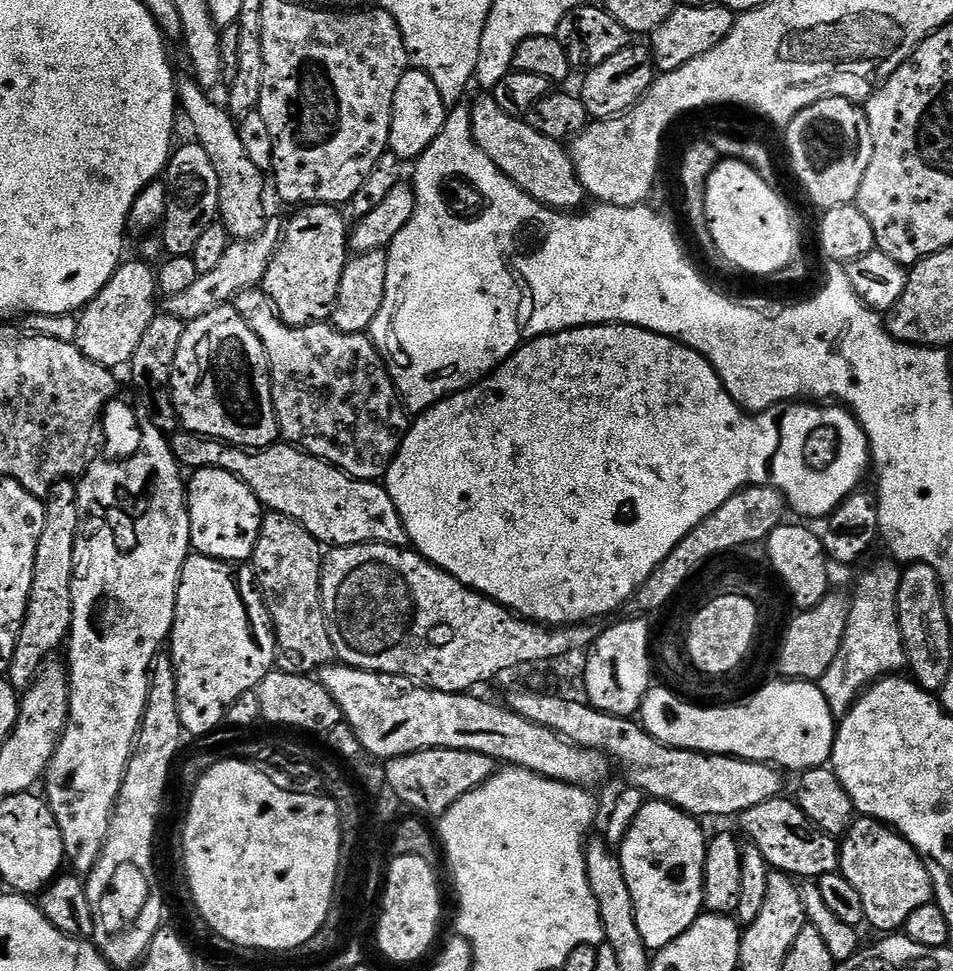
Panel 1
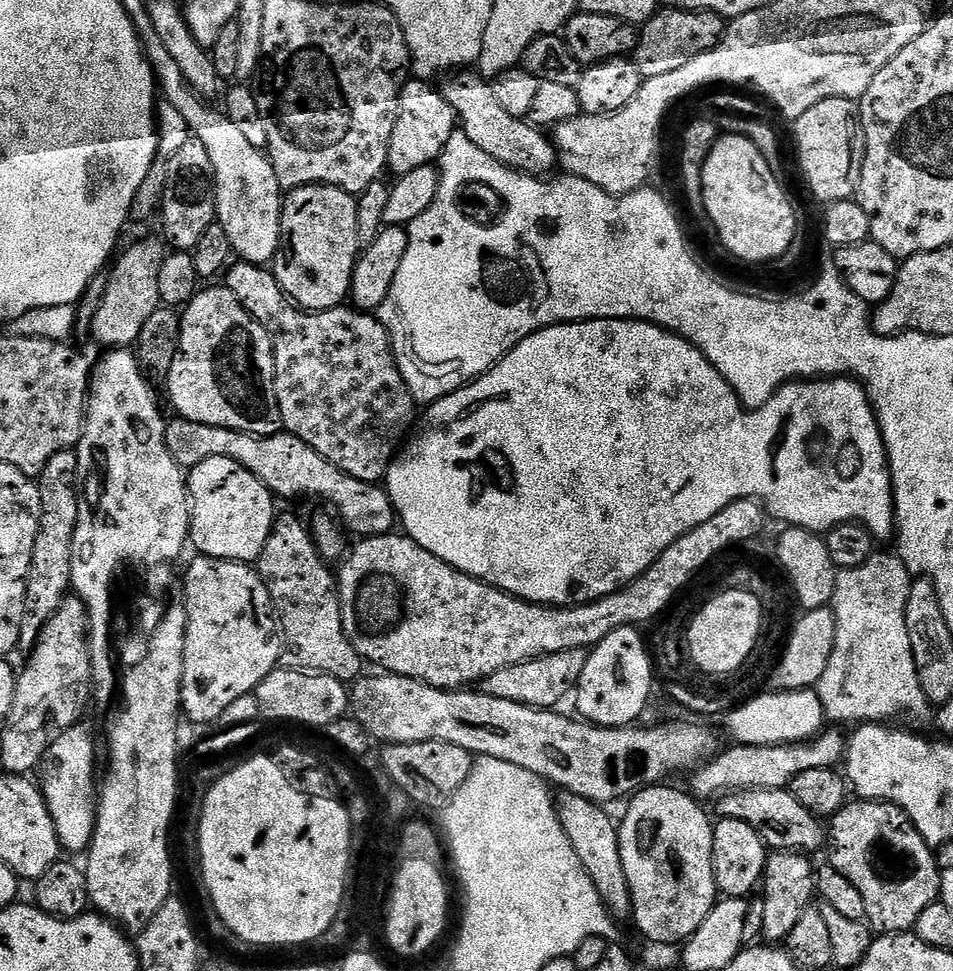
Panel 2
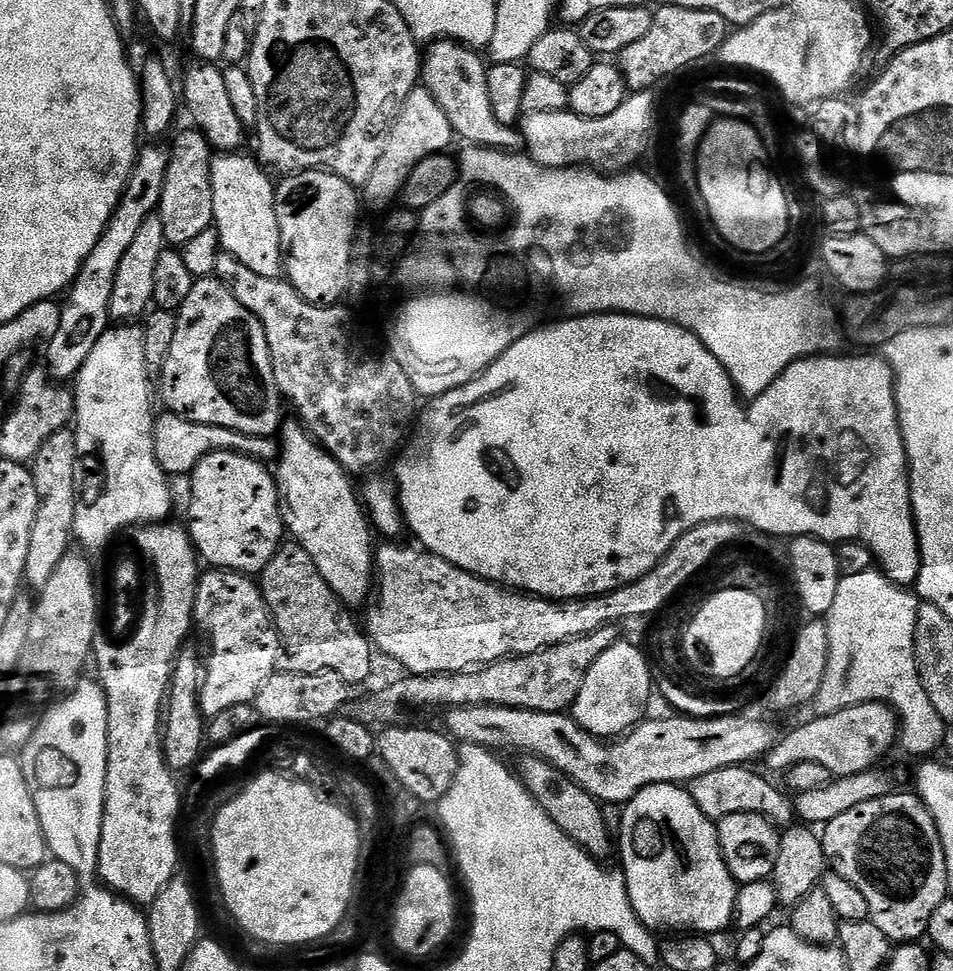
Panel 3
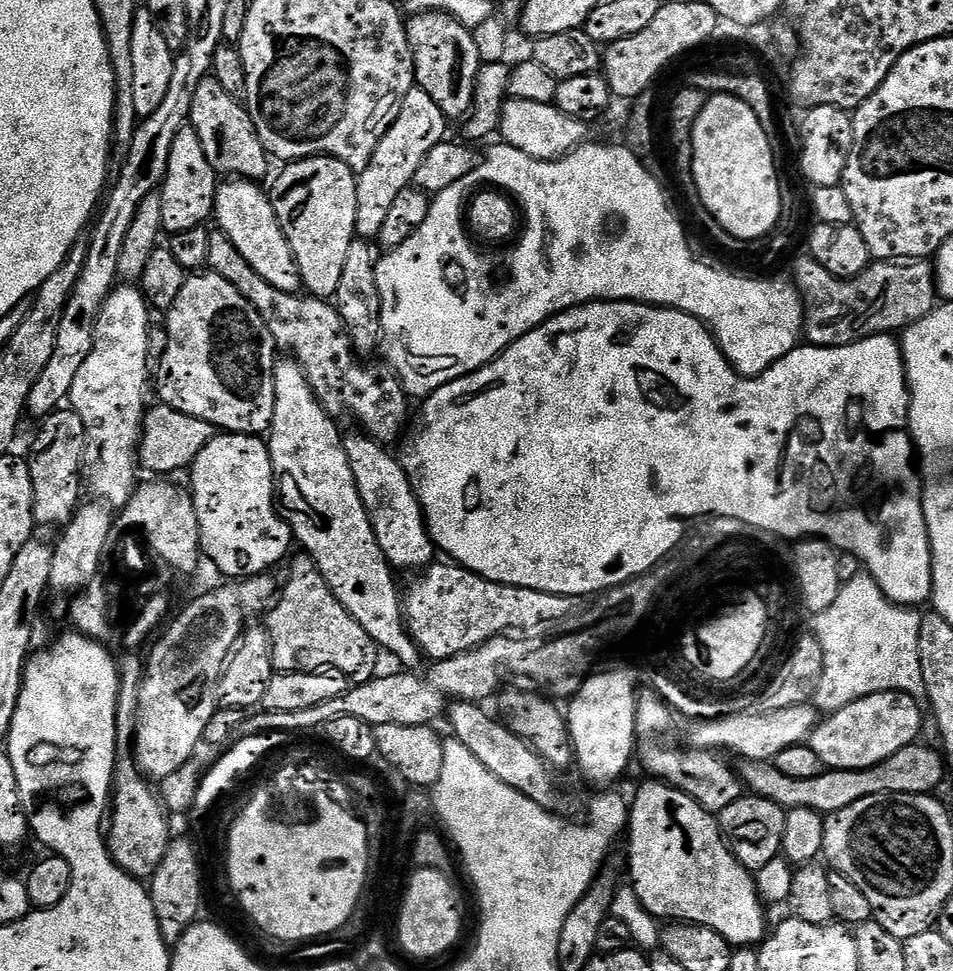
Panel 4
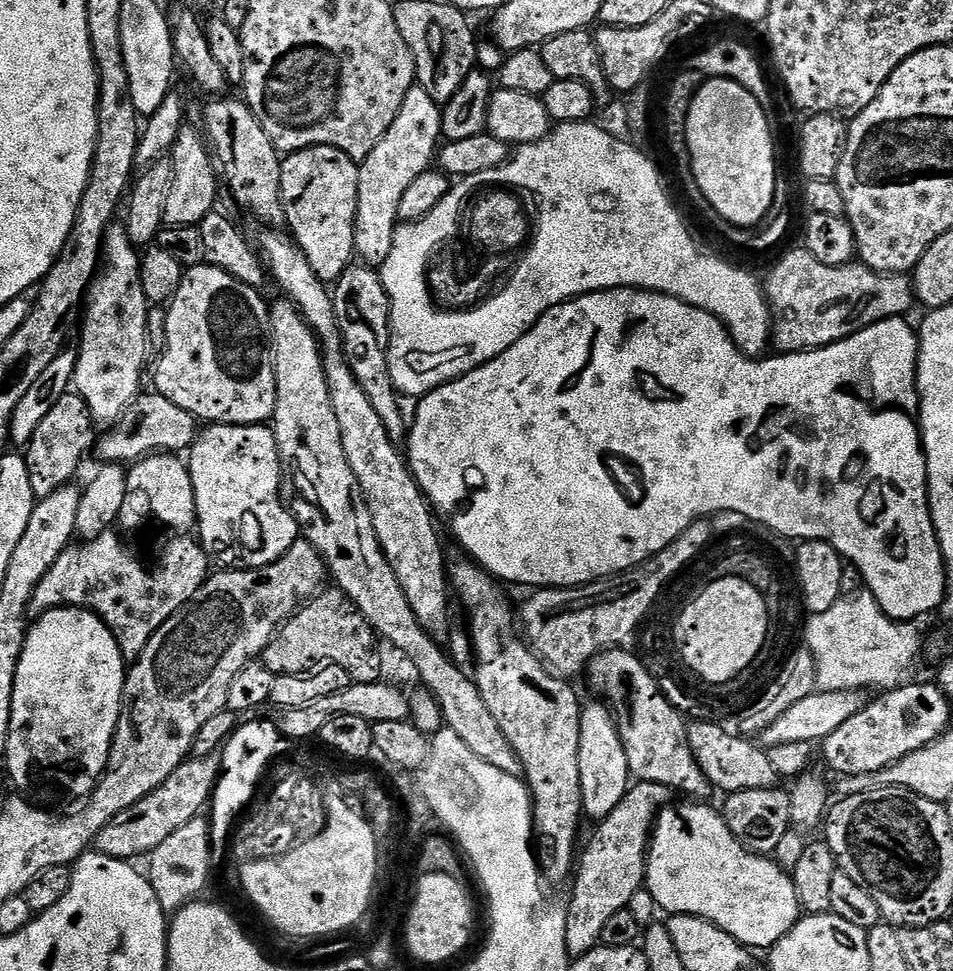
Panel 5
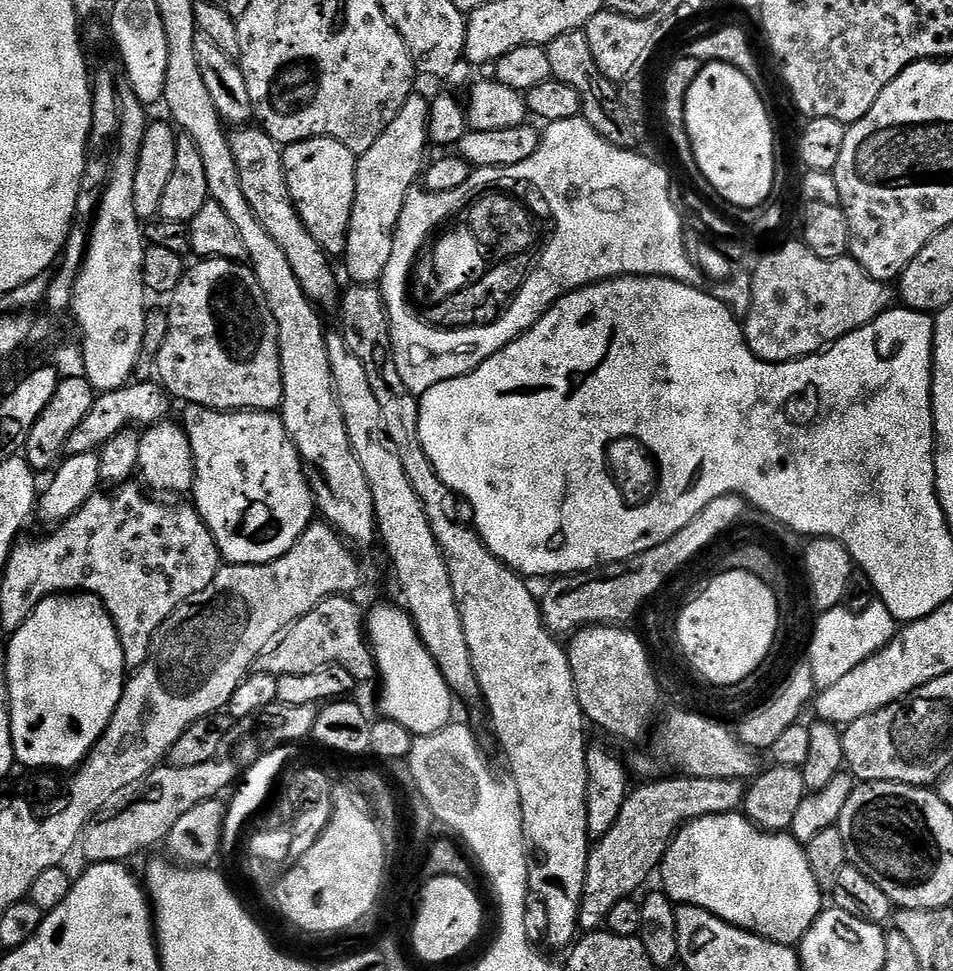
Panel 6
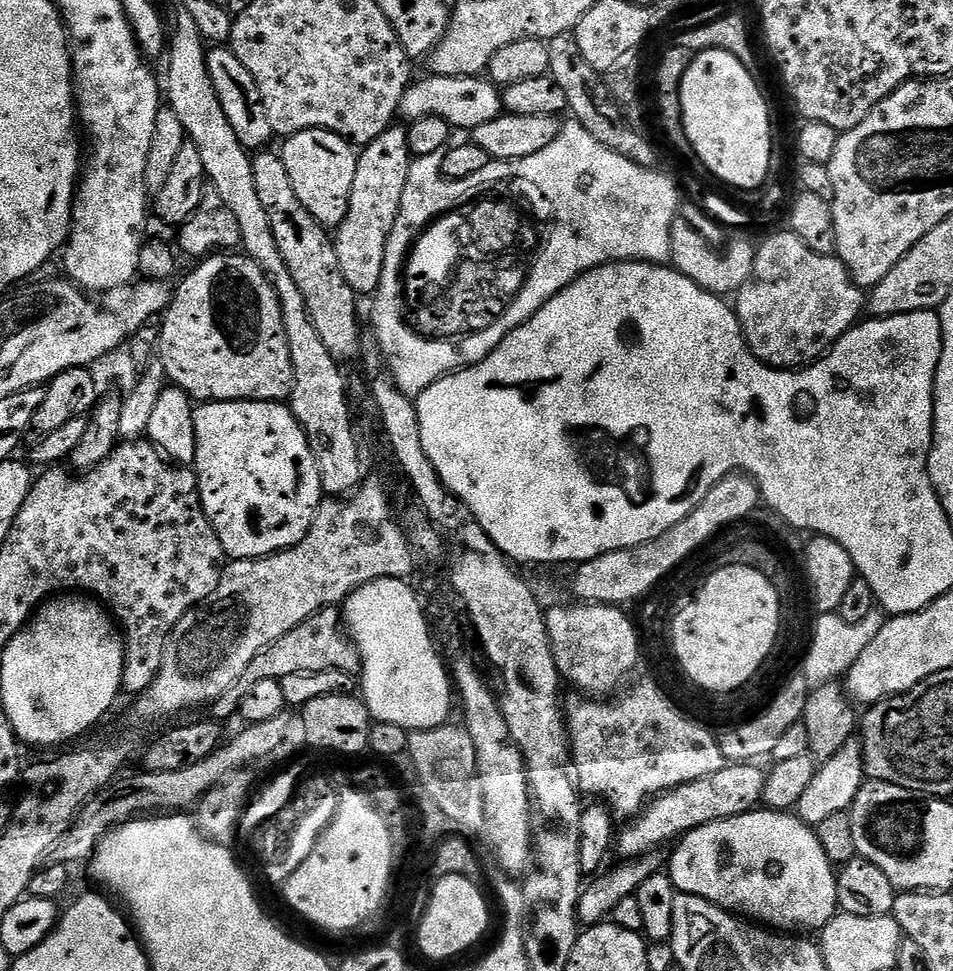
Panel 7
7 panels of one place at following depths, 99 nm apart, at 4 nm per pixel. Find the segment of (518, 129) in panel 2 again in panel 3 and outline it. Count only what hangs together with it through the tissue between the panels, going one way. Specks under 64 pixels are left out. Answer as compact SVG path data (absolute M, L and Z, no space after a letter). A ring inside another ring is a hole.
M439 39L427 45L422 56L422 87L430 90L434 102L446 110L446 118L450 118L450 126L457 137L460 136L468 146L478 148L499 148L501 150L520 150L524 148L524 133L520 130L510 130L509 125L500 124L494 118L494 110L490 106L490 90L486 90L488 68L480 61L481 53L473 50L458 40Z

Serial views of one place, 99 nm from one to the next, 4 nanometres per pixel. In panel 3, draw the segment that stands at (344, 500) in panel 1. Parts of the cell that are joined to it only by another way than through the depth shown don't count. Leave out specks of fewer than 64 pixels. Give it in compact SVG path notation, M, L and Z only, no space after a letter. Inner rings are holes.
M164 410L155 417L156 422L156 457L162 470L169 477L187 477L212 452L241 452L244 456L261 462L272 462L278 456L278 444L271 436L247 436L234 430L226 430L222 426L210 426L190 422L171 410Z

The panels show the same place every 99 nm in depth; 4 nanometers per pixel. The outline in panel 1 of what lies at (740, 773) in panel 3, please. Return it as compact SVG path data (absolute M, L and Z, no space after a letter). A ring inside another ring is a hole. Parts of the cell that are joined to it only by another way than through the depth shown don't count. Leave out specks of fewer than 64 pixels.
M779 796L768 799L740 813L738 823L744 827L751 845L761 850L769 867L775 871L785 872L794 878L817 880L826 873L837 871L840 865L837 839L814 826L793 799L786 800L785 798Z

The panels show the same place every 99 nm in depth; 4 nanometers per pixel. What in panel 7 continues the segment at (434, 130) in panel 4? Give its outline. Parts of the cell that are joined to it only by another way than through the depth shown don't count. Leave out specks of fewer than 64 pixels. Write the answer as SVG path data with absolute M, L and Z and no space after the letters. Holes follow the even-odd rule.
M404 126L387 128L374 138L374 142L363 145L356 157L350 206L346 218L335 229L334 239L338 262L342 262L342 274L346 274L346 282L350 282L357 297L364 298L384 284L382 270L386 262L386 246L396 226L396 215L402 206L402 190L406 190L406 178L413 159L408 149L408 130Z

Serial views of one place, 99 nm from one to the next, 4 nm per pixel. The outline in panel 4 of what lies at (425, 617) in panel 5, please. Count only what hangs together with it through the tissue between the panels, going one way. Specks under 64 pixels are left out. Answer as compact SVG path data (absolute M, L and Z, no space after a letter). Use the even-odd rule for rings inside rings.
M232 178L229 184L221 183L216 189L216 210L214 220L219 231L225 234L238 246L238 252L274 290L299 293L302 288L300 270L294 254L290 250L290 242L282 230L282 226L276 217L276 211L272 205L272 197L264 192L255 180L242 180ZM359 434L360 436L348 436L344 441L344 449L346 450L346 454L350 458L350 470L354 470L354 480L356 485L358 486L358 492L360 497L362 498L362 502L366 506L366 510L368 511L368 520L372 524L372 529L374 530L374 534L378 538L378 546L382 546L382 550L384 551L384 557L387 558L389 564L395 566L397 569L400 568L420 568L416 570L424 570L429 567L433 563L434 557L432 555L437 555L438 549L435 544L432 542L432 536L428 532L428 523L424 521L424 510L420 506L420 498L416 495L416 490L414 487L413 477L410 475L408 477L408 472L403 468L402 465L399 464L398 461L395 460L394 457L388 453L389 449L385 447L385 445L381 444L379 440L372 439L371 436L367 434Z

